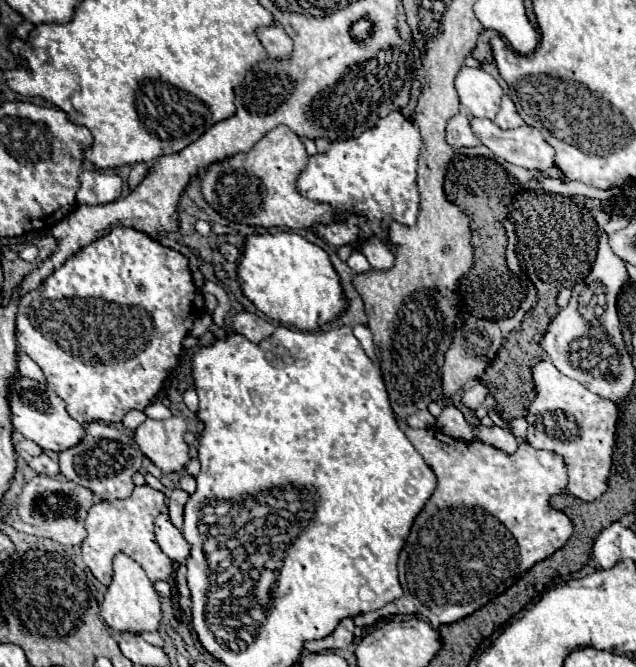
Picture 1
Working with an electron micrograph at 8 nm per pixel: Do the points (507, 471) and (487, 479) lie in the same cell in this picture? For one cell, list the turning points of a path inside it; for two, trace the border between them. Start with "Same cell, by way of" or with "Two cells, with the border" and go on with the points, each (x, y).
Same cell, by way of (497, 476)

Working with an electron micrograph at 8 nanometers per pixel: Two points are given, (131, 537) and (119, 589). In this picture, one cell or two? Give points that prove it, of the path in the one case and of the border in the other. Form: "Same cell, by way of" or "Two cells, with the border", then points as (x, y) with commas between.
Two cells, with the border (107, 587), (112, 583), (113, 561), (119, 553), (124, 553), (126, 556), (133, 558), (142, 567), (142, 570), (146, 572), (148, 578), (155, 583)

